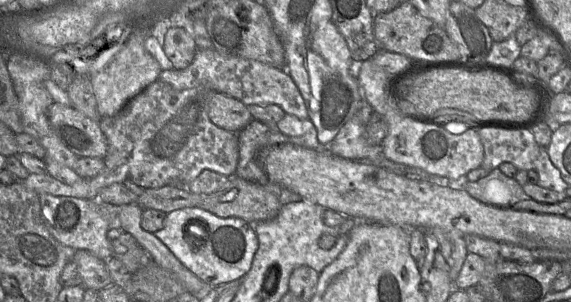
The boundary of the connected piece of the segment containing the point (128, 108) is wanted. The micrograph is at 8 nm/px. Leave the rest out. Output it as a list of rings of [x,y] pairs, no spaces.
[[[158,79],[131,99],[116,115],[101,119],[100,128],[107,140],[107,154],[104,158],[105,168],[99,175],[83,178],[75,184],[67,185],[48,173],[30,174],[23,183],[38,195],[47,193],[54,196],[93,199],[99,196],[103,188],[124,181],[131,181],[147,189],[170,184],[188,185],[204,170],[214,171],[230,178],[236,177],[239,160],[237,134],[224,130],[211,122],[208,116],[210,93],[212,90],[202,85],[191,89],[177,90]]]

